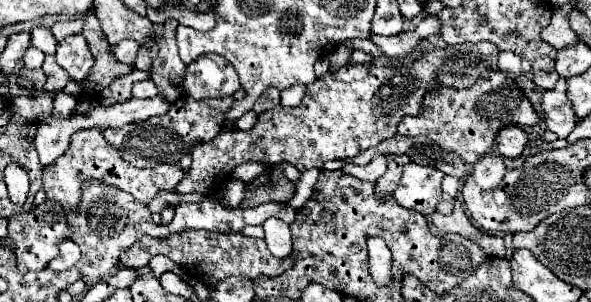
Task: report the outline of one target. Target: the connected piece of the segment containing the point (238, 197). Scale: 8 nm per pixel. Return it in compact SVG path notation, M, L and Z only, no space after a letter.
M230 178L230 182L224 186L224 192L222 192L222 198L220 198L226 204L226 208L238 208L238 204L244 198L244 188L246 188L244 182Z

